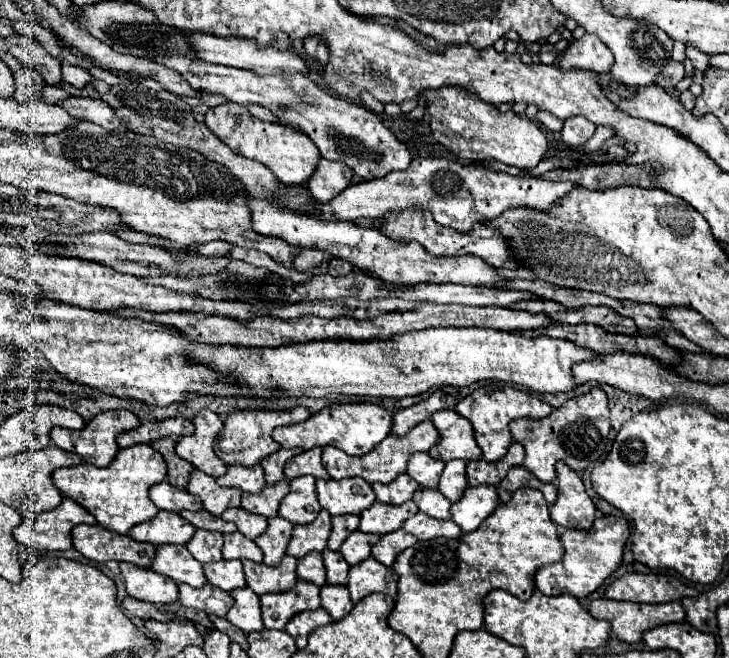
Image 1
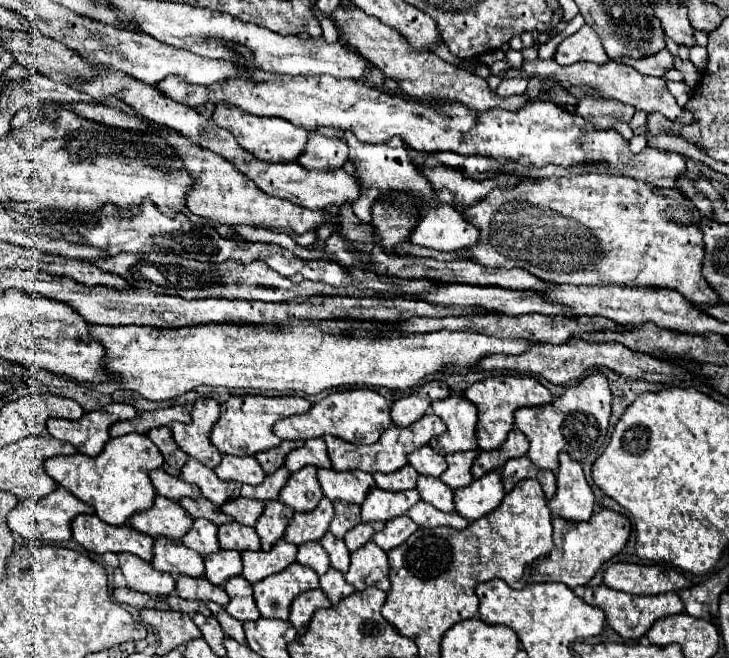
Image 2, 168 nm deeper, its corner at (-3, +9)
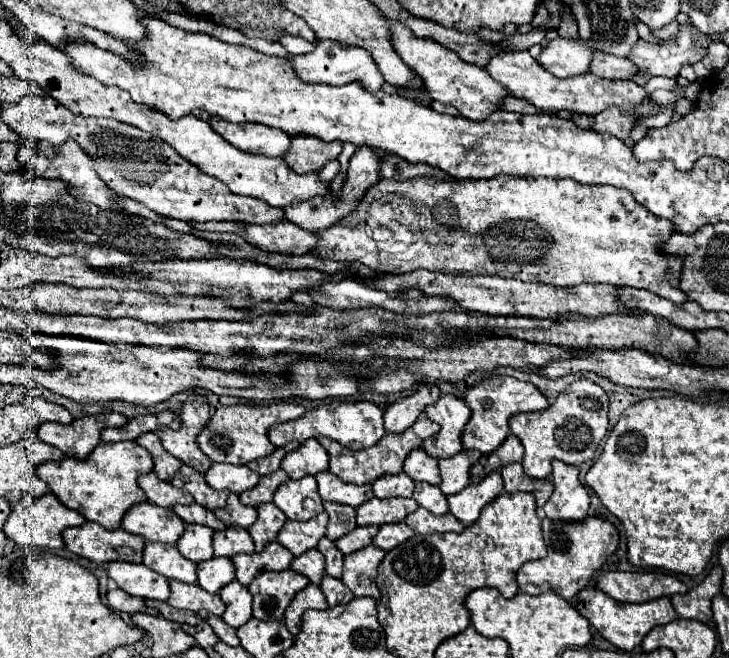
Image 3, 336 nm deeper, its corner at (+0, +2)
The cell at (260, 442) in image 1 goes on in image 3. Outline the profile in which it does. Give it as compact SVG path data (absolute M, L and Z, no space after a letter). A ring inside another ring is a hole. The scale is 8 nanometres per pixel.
M276 403L276 405L228 405L218 407L210 417L206 429L198 433L196 443L202 453L216 463L232 463L246 465L254 459L270 455L276 447L268 439L268 427L274 423L284 423L290 419L298 419L304 415L304 407L298 403Z

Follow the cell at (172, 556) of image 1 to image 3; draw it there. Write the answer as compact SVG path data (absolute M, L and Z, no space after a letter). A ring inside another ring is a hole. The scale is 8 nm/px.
M146 543L142 563L168 579L176 579L182 583L196 583L196 563L182 557L174 545Z

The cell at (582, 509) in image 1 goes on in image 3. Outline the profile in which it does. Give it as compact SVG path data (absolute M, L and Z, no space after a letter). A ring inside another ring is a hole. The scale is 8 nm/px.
M552 461L554 493L542 507L552 521L584 521L590 507L590 495L578 479L574 465Z

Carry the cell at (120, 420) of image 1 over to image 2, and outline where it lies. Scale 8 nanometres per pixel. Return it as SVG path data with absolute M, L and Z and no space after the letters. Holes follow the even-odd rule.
M107 404L101 410L85 412L79 420L51 418L47 432L63 442L73 444L81 454L99 456L109 440L109 428L119 420L133 420L137 410L129 404Z

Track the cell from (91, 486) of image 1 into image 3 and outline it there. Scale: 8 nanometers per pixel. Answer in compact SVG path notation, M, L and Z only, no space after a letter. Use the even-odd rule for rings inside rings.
M120 441L120 443L98 443L96 449L88 455L88 459L64 457L62 461L48 461L38 465L38 475L52 493L60 499L68 509L78 511L86 517L86 521L94 521L104 529L116 529L122 523L124 513L146 499L142 489L138 487L138 477L152 471L152 457L146 449L142 449L136 441Z

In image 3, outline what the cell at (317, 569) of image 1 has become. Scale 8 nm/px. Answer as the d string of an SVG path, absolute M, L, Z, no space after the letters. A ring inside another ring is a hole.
M310 549L310 551L294 557L290 567L294 571L306 575L314 585L320 585L322 575L324 575L324 557L322 557L322 553L318 553L318 549Z

